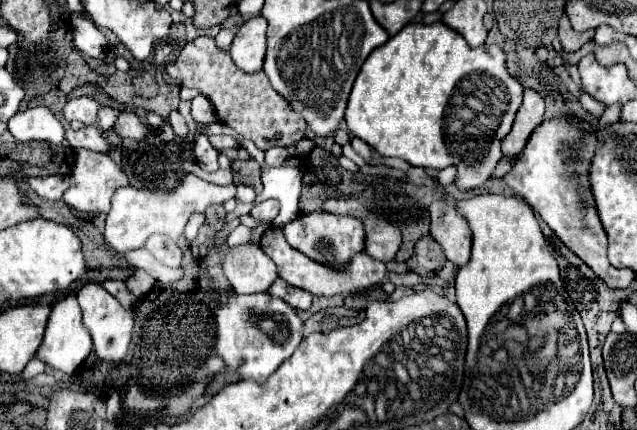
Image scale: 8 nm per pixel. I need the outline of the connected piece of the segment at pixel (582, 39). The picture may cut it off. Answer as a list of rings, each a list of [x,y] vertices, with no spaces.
[[[566,15],[560,19],[560,29],[558,31],[560,31],[560,43],[562,43],[562,47],[564,47],[566,53],[578,51],[586,41],[590,41],[594,37],[594,31],[586,31],[586,33],[574,31],[570,27],[570,21],[568,21]]]

